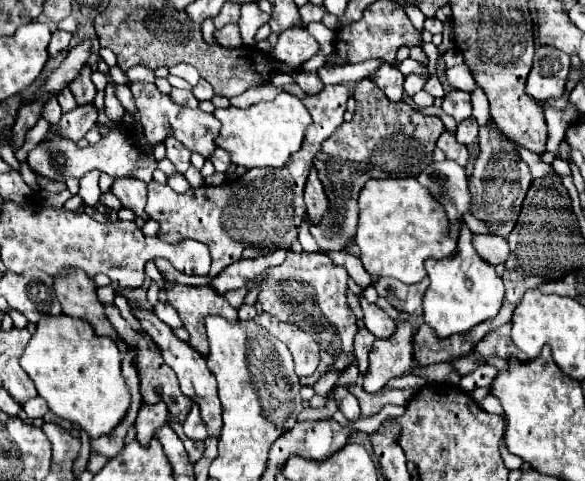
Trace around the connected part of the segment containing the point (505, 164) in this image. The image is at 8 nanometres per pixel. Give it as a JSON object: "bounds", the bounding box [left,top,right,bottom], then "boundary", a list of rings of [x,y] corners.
{"bounds":[469,128,531,238],"boundary":[[[479,128],[479,156],[475,160],[473,174],[469,176],[471,214],[489,226],[489,234],[507,238],[519,218],[521,204],[531,186],[531,172],[527,164],[515,154],[515,142],[509,142],[501,132],[493,128]]]}

